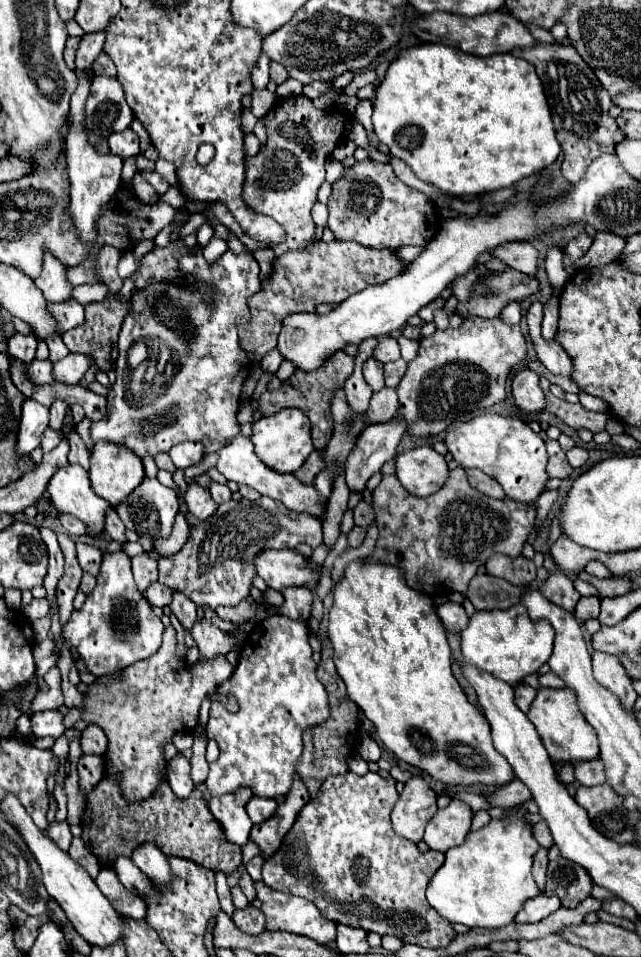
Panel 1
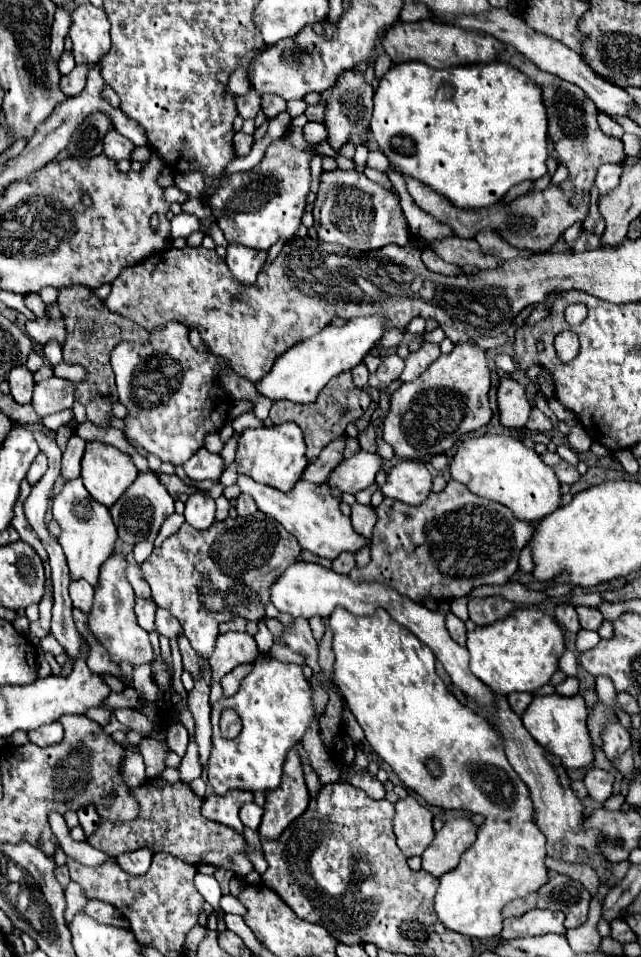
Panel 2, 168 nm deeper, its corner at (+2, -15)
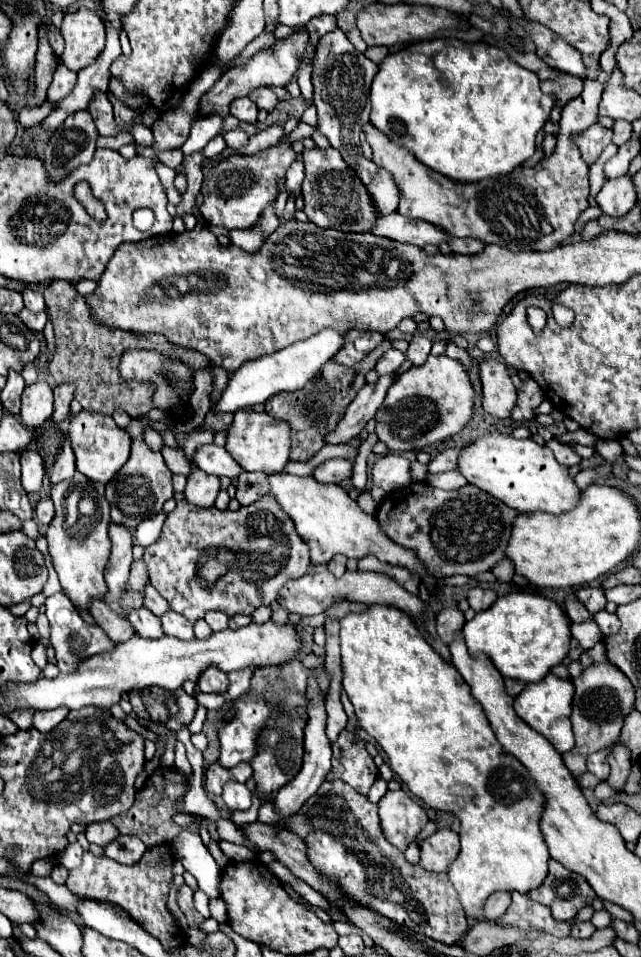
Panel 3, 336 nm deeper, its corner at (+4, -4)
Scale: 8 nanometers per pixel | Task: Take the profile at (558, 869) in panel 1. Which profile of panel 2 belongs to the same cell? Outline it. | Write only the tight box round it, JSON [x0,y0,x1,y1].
[538,870,590,928]

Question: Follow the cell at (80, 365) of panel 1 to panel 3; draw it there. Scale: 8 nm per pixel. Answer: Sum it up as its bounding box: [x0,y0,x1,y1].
[20,381,54,429]

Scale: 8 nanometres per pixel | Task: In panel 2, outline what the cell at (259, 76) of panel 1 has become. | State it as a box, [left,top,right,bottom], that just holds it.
[236,88,260,120]

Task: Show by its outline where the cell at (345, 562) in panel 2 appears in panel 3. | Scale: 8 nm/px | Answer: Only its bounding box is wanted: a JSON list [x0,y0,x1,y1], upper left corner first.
[328,555,346,577]

